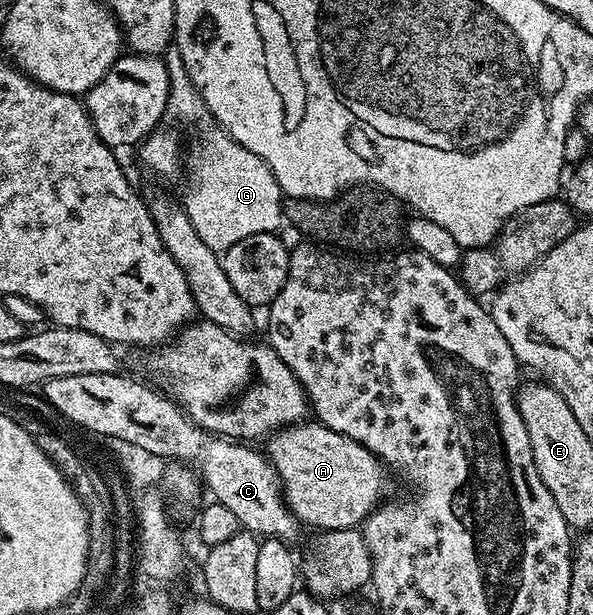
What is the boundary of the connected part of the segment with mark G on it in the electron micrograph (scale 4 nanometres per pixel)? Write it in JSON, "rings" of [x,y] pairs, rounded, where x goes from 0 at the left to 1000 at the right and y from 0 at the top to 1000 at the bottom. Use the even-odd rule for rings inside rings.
{"rings":[[[295,81],[285,83],[275,93],[275,99],[287,120],[282,187],[292,189],[304,202],[319,202],[320,207],[331,208],[324,215],[324,236],[319,241],[315,236],[314,241],[317,307],[310,312],[307,337],[310,346],[320,354],[320,361],[327,361],[327,374],[334,374],[341,393],[347,393],[347,400],[354,400],[354,407],[361,407],[366,413],[376,413],[384,408],[388,400],[395,400],[395,393],[408,393],[408,387],[422,387],[422,380],[470,379],[474,376],[472,364],[481,363],[479,325],[455,270],[449,270],[449,263],[442,263],[442,257],[435,257],[435,250],[422,250],[422,244],[415,244],[415,237],[403,234],[359,197],[351,174],[341,166],[341,153],[334,153],[307,94]]]}

